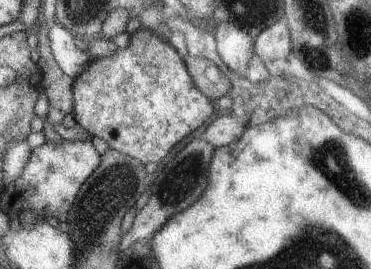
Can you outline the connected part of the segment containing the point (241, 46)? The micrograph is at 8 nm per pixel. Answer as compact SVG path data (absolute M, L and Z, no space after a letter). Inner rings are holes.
M228 23L216 25L212 34L222 62L238 76L245 78L249 58L253 55L253 39Z

